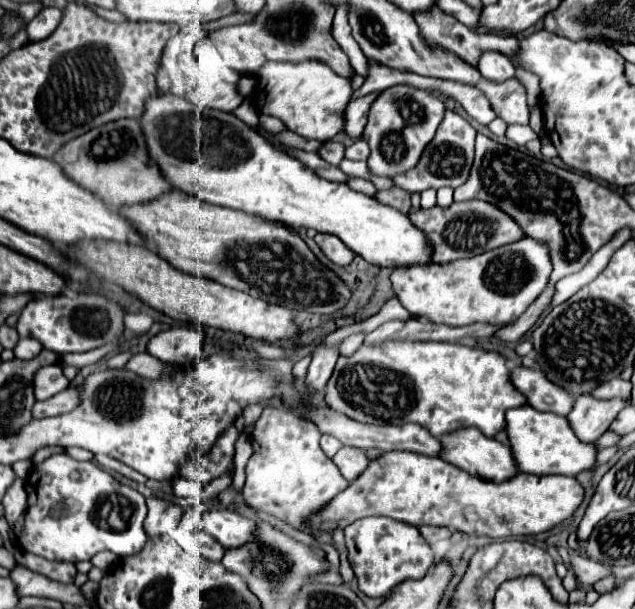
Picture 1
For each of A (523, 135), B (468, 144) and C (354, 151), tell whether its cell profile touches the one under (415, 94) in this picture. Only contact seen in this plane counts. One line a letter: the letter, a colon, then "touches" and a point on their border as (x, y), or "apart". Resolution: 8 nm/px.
A: apart
B: touches (424, 148)
C: touches (368, 147)

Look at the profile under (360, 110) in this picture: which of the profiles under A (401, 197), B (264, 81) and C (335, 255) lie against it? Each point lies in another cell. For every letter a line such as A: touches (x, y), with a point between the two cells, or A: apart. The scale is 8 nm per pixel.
A: apart
B: touches (343, 115)
C: apart

